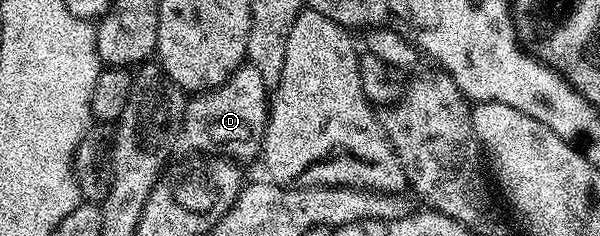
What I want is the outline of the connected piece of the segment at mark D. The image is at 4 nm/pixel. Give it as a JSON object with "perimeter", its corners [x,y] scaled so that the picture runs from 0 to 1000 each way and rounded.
{"perimeter":[[[403,280],[370,364],[322,403],[307,470],[307,513],[300,538],[298,589],[315,627],[315,648],[342,661],[378,661],[383,678],[408,686],[435,657],[440,623],[440,542],[447,525],[450,377],[437,347],[437,314],[418,280]]]}

